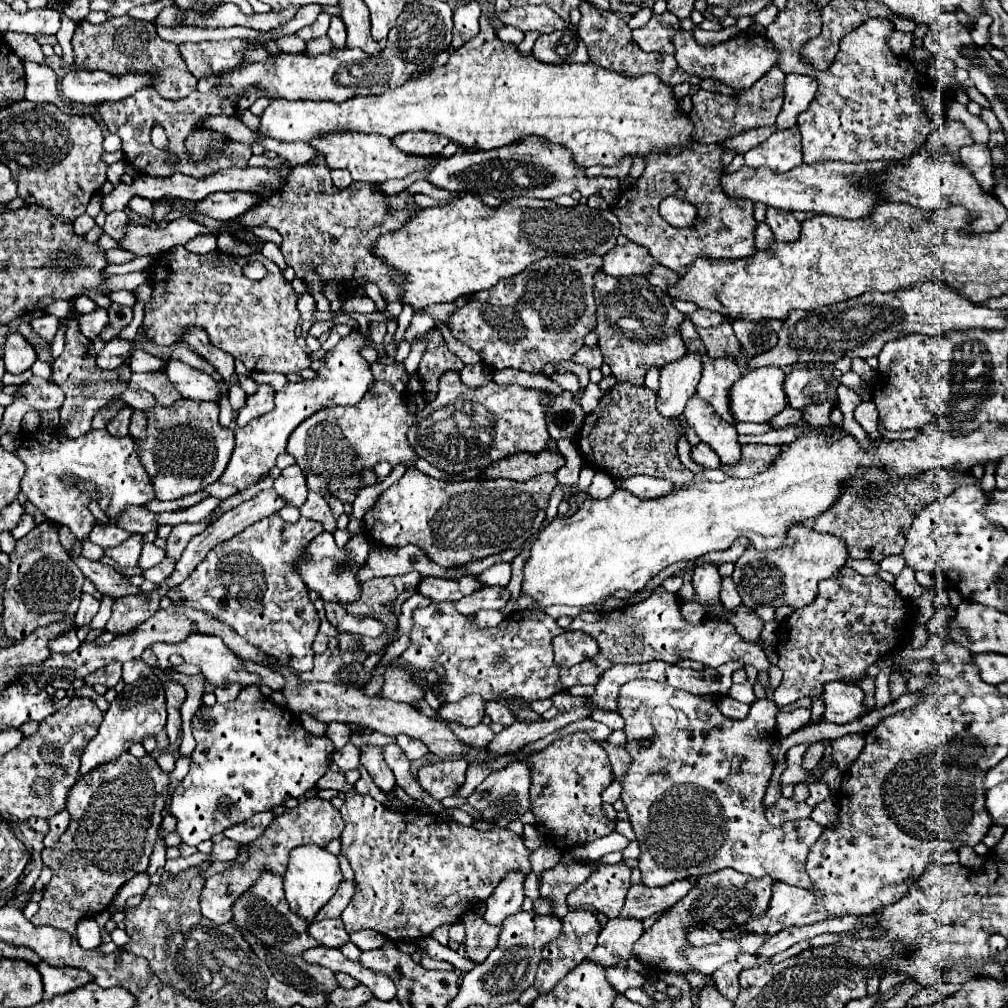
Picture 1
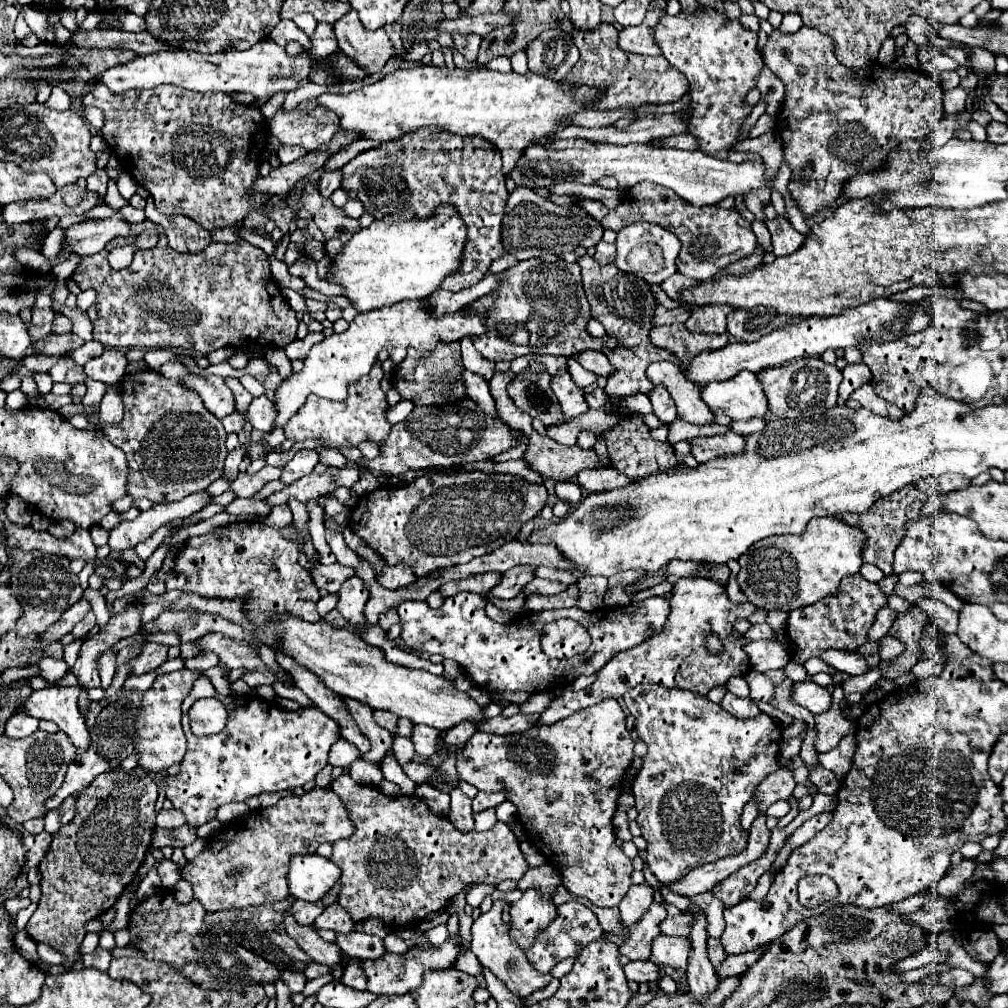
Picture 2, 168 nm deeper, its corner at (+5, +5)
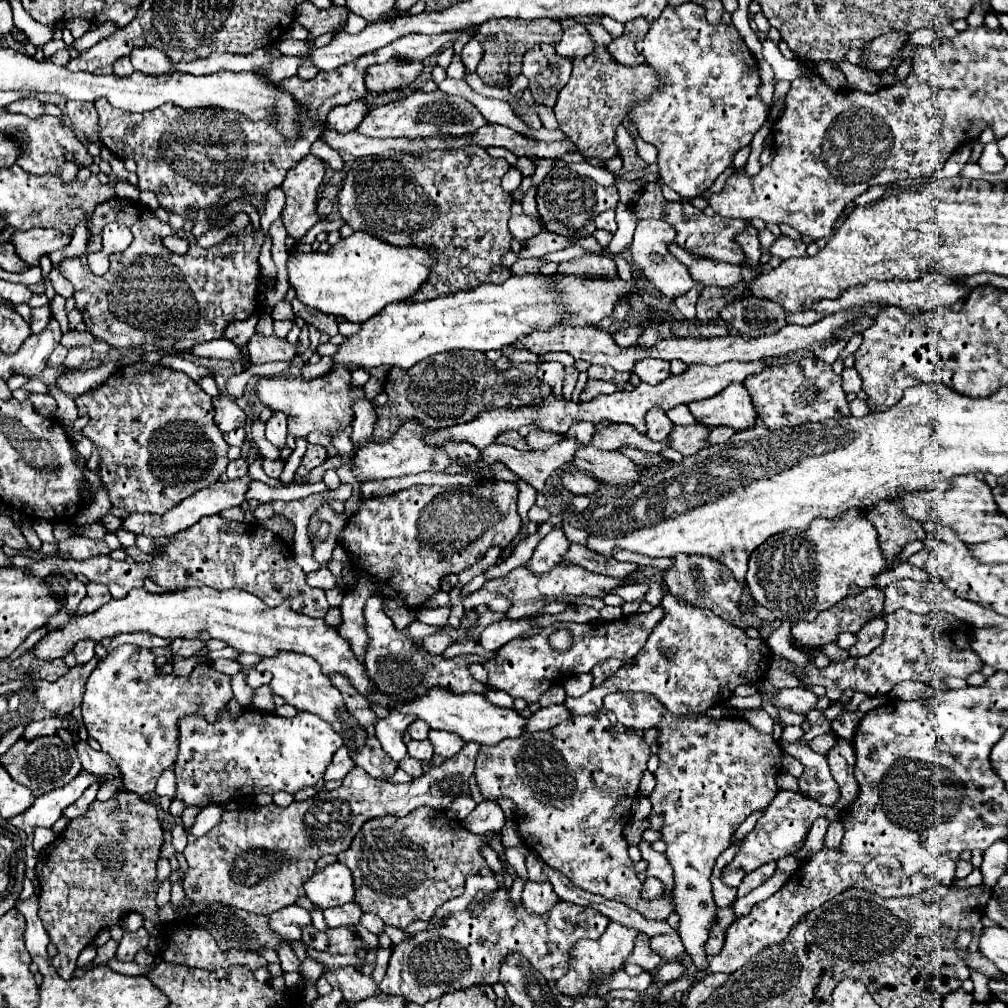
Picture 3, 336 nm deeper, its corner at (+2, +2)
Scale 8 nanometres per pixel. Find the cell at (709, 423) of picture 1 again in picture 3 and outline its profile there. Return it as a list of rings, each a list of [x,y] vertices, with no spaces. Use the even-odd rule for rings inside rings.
[[[640,360],[634,368],[632,368],[634,374],[638,374],[638,378],[646,384],[660,384],[662,380],[666,380],[670,376],[670,362],[666,360]]]

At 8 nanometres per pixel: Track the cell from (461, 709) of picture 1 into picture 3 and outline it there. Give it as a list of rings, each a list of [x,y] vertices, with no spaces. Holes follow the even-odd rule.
[[[466,742],[456,756],[452,756],[450,760],[444,760],[438,768],[430,768],[426,774],[406,784],[374,780],[372,776],[366,776],[362,768],[354,768],[342,780],[340,788],[332,792],[320,790],[304,802],[292,802],[286,808],[268,804],[262,808],[224,812],[224,818],[216,828],[212,828],[208,834],[198,838],[194,844],[186,846],[184,856],[188,860],[188,872],[182,882],[184,892],[194,902],[222,902],[226,906],[242,908],[252,914],[270,914],[278,908],[294,904],[298,896],[304,896],[302,884],[314,874],[316,860],[324,854],[338,854],[346,850],[366,820],[388,816],[388,814],[406,816],[418,806],[430,806],[436,810],[444,810],[458,796],[470,796],[468,782],[474,772],[474,760],[476,760],[478,748],[480,746],[474,742]]]

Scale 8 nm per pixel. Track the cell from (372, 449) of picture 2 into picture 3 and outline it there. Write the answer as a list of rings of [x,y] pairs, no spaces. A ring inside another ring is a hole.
[[[356,400],[354,402],[354,422],[352,422],[352,442],[362,448],[370,442],[374,426],[376,426],[376,410],[368,400]]]

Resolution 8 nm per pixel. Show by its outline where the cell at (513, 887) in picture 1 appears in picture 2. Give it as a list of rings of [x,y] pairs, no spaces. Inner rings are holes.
[[[503,899],[493,901],[493,907],[491,907],[487,913],[483,913],[481,917],[475,919],[475,923],[473,923],[471,951],[475,953],[477,961],[479,961],[483,967],[487,967],[497,979],[501,979],[501,981],[505,983],[505,987],[507,987],[511,993],[515,993],[515,995],[519,995],[519,997],[529,997],[533,991],[545,989],[545,987],[549,985],[549,981],[551,981],[551,975],[549,975],[549,973],[545,975],[545,973],[535,971],[535,969],[529,965],[529,961],[527,961],[523,949],[519,949],[519,945],[515,945],[515,941],[511,941],[511,937],[509,937],[509,933],[507,933],[507,927],[505,927],[505,923],[503,923],[503,919],[501,919],[501,911],[503,911],[503,905],[505,905],[505,903],[507,903],[507,901],[503,901]]]

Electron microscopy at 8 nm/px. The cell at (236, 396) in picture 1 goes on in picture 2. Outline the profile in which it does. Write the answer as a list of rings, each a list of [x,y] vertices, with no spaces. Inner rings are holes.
[[[231,413],[223,419],[223,427],[227,433],[239,433],[243,429],[243,417],[239,417],[239,413]]]

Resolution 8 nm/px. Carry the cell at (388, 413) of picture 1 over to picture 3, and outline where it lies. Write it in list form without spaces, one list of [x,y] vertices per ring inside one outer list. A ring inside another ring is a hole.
[[[340,368],[324,378],[302,380],[302,378],[262,378],[256,386],[256,394],[262,404],[270,410],[282,410],[288,416],[288,434],[294,438],[308,436],[310,432],[320,432],[334,438],[338,432],[354,422],[352,404],[366,398],[364,386],[350,386],[350,372]]]

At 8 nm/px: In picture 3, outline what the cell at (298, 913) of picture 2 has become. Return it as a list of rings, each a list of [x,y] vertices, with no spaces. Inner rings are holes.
[[[290,904],[290,906],[280,908],[278,912],[270,914],[270,928],[276,934],[280,934],[282,938],[286,938],[288,942],[302,940],[302,928],[310,926],[310,924],[312,924],[310,912],[296,904]]]

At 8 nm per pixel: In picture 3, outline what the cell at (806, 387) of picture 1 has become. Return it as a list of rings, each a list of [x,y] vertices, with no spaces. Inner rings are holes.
[[[800,356],[796,360],[786,360],[780,366],[764,368],[764,372],[748,376],[744,380],[744,386],[752,394],[758,418],[762,418],[768,428],[822,422],[826,418],[850,414],[846,394],[842,390],[842,378],[832,372],[832,366],[818,358]]]

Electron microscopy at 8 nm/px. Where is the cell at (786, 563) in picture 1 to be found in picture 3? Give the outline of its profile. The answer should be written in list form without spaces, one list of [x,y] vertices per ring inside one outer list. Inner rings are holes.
[[[848,510],[846,516],[840,520],[824,520],[816,518],[806,532],[782,532],[778,536],[772,536],[762,544],[762,548],[756,548],[750,556],[750,568],[746,574],[746,582],[750,588],[750,594],[758,604],[774,612],[776,618],[796,622],[796,620],[814,620],[820,612],[832,608],[838,604],[842,598],[848,596],[848,586],[874,586],[874,576],[884,572],[888,568],[880,548],[878,548],[878,538],[874,526],[866,520],[864,512],[858,510]]]

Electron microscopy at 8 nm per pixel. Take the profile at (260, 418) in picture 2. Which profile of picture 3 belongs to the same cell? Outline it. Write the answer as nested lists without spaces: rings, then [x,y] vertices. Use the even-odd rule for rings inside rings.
[[[274,412],[266,420],[266,438],[276,448],[284,448],[286,446],[286,416],[282,412]]]

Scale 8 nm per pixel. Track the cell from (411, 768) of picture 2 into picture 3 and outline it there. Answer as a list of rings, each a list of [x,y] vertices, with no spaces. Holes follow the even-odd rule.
[[[406,756],[406,758],[400,762],[400,768],[402,768],[406,774],[410,774],[412,778],[422,776],[422,772],[424,772],[420,760],[414,760],[414,758],[410,758],[410,756]]]

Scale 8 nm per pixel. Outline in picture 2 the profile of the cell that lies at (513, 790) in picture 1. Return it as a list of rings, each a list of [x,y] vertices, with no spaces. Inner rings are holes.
[[[479,791],[475,795],[475,799],[473,799],[473,813],[479,813],[479,811],[491,809],[491,807],[497,807],[505,799],[507,799],[505,793],[485,793],[485,791]]]

